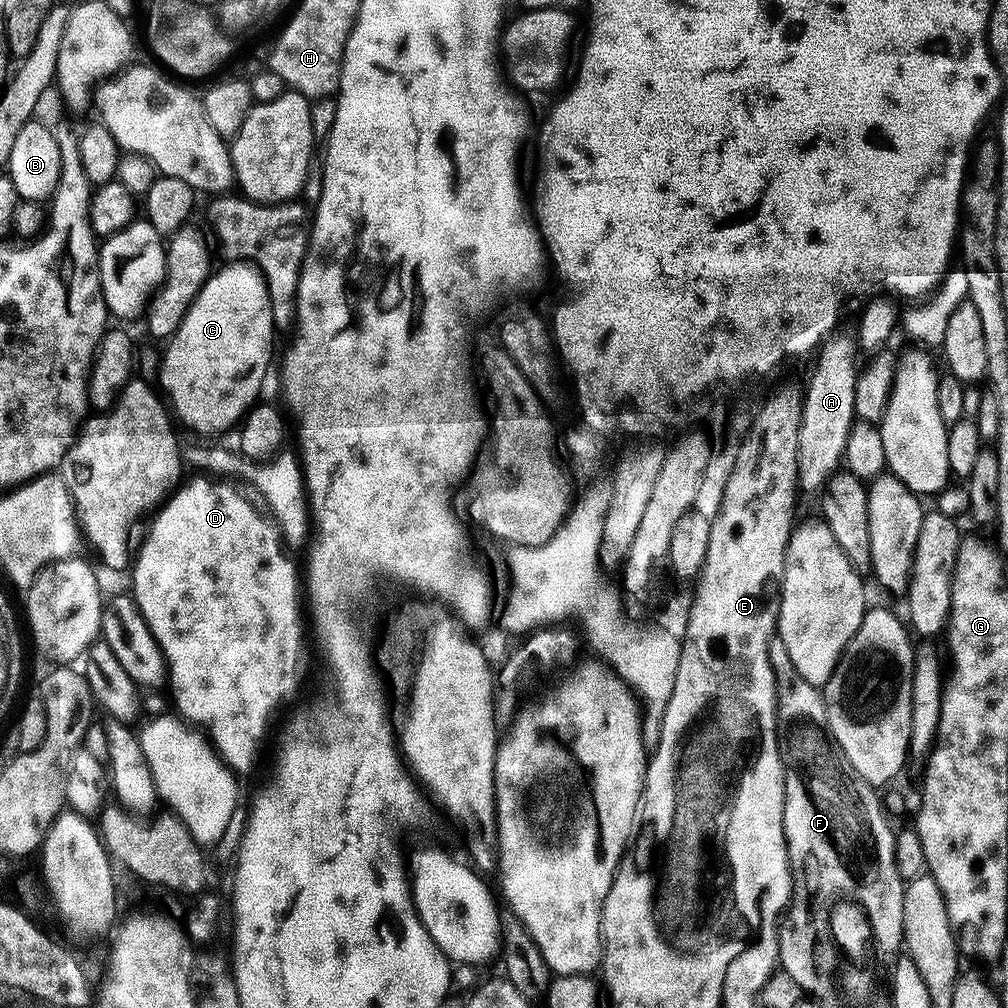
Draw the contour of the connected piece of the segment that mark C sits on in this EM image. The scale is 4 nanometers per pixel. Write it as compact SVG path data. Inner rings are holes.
M232 262L219 272L213 271L194 298L186 318L167 341L168 349L160 360L159 391L171 415L188 428L212 436L215 432L235 429L242 417L257 403L256 395L268 376L268 363L272 360L272 303L268 284L260 269L247 262Z

